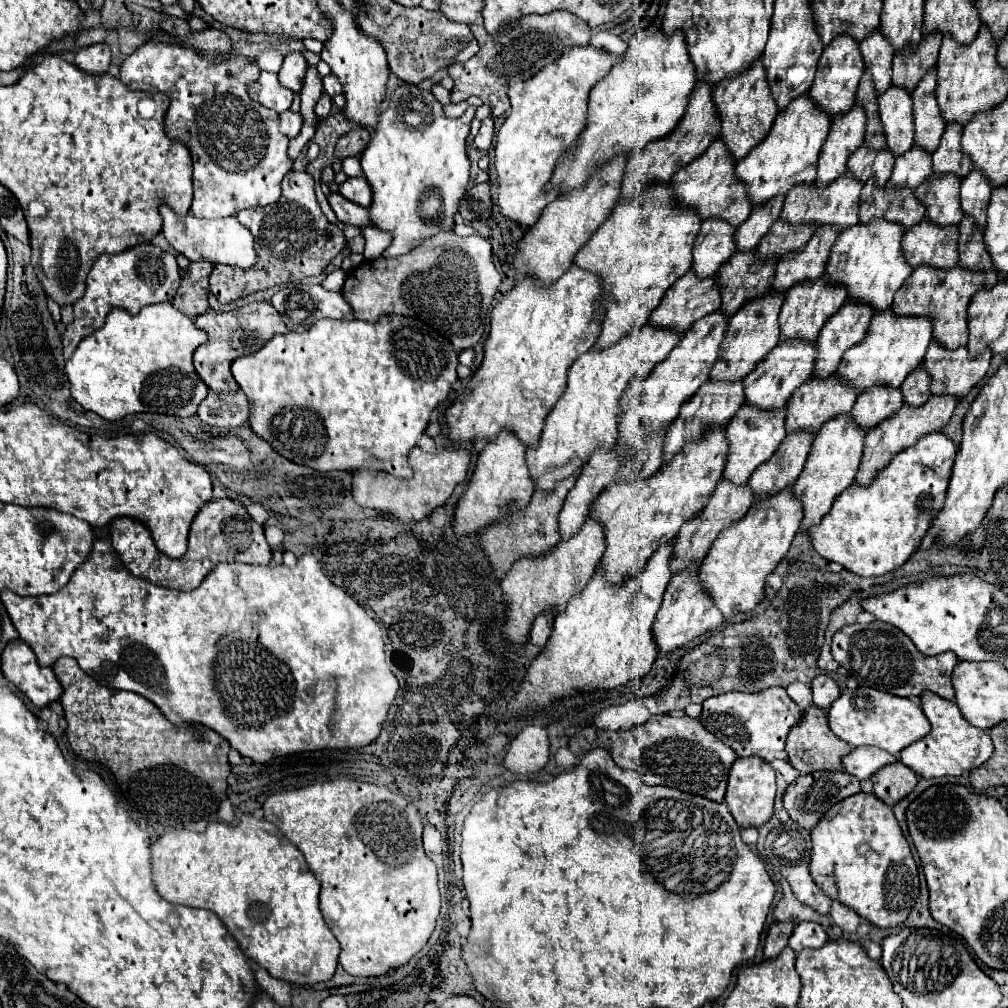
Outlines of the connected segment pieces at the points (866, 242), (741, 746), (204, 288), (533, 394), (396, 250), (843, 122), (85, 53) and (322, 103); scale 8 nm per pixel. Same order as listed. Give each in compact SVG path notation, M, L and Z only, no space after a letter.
M875 220L871 224L855 224L841 232L831 248L831 256L825 264L825 278L829 286L843 286L847 298L857 304L867 304L873 312L891 308L893 294L903 286L913 268L903 260L901 238L903 226L887 224L887 220Z
M767 688L757 694L745 692L727 692L713 696L703 702L703 718L701 724L715 734L723 744L733 748L737 756L759 756L767 762L779 758L787 760L785 740L787 732L799 724L803 710L789 698L785 688Z
M191 262L189 272L181 272L181 286L173 298L173 306L189 318L197 318L209 310L209 274L213 266L209 262Z
M571 266L553 286L537 286L535 280L521 278L513 286L513 290L505 294L503 300L493 308L489 338L483 344L483 362L471 376L463 396L459 396L457 402L445 412L449 442L475 442L479 438L491 442L499 432L503 432L503 428L511 428L511 432L515 432L515 436L519 436L519 440L523 440L527 448L535 448L547 414L567 388L567 372L571 364L583 352L591 350L599 336L603 318L599 298L599 278L591 272L583 272L577 266Z
M403 84L393 92L391 106L381 114L379 126L361 154L363 176L373 190L373 202L369 206L371 226L389 232L393 242L385 248L383 258L397 258L407 254L411 248L417 248L423 240L455 228L455 216L459 214L459 204L467 192L471 182L471 162L467 158L465 146L469 136L469 124L475 116L475 108L469 108L461 118L445 118L443 106L433 98L429 90L421 90L419 86Z
M855 104L851 112L841 118L835 118L827 136L827 142L821 148L817 162L817 180L815 186L825 188L837 180L847 166L849 156L863 144L865 136L865 112Z
M93 44L89 48L81 48L75 58L73 64L81 70L85 70L87 74L105 74L109 70L111 64L111 52L107 44Z
M323 94L323 96L319 98L317 106L315 106L315 116L317 116L319 120L323 120L323 118L329 116L329 110L331 110L331 96Z

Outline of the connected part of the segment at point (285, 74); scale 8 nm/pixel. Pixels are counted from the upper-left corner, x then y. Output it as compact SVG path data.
M291 52L285 56L283 66L279 70L279 82L291 92L299 92L303 86L303 78L307 72L307 60L301 52Z

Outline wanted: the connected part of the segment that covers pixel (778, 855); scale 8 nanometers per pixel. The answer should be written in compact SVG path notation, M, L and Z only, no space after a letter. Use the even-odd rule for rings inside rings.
M787 822L787 824L779 824L775 826L767 840L765 840L765 856L767 860L779 870L779 874L789 882L795 898L807 906L811 906L813 910L817 910L819 914L829 914L829 906L831 900L827 898L827 894L813 882L811 874L809 874L809 860L811 860L811 836L809 830L801 828L795 822Z

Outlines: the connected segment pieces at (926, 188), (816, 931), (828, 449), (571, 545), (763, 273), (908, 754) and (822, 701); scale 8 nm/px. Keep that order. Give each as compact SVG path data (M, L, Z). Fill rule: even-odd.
M933 174L931 180L915 190L915 196L925 206L927 220L935 220L935 224L961 222L963 210L959 206L959 180L955 176Z
M799 922L789 938L789 946L795 952L801 952L803 948L821 948L827 942L827 934L817 922Z
M849 414L829 420L827 424L823 424L819 434L815 436L807 462L803 466L803 472L793 486L795 498L803 502L803 514L805 514L801 520L803 532L819 524L821 518L831 510L835 498L853 484L855 472L859 468L859 460L863 456L863 440L865 440L865 432L861 432L861 428L855 426Z
M587 518L583 528L569 542L559 542L545 556L539 558L527 556L515 562L507 576L501 580L503 600L507 604L507 624L503 624L503 636L507 636L507 640L515 648L521 648L527 642L529 630L537 616L547 612L557 614L559 608L563 610L567 606L571 596L579 594L587 586L587 580L593 576L603 552L605 552L603 528L593 518Z
M756 249L736 251L727 264L719 268L719 290L721 290L721 312L733 316L743 300L751 300L751 296L767 294L775 266L749 266L756 260Z
M923 692L921 708L931 722L931 736L925 736L923 740L907 746L901 752L901 762L907 768L911 768L923 778L941 778L941 776L961 776L963 772L971 772L973 768L979 768L985 760L989 760L989 756L993 754L989 734L967 724L955 702L943 700L931 692L927 694Z
M819 674L813 680L811 690L813 690L813 702L819 704L819 708L823 708L823 710L827 710L841 694L841 688L837 686L837 682L827 674Z

